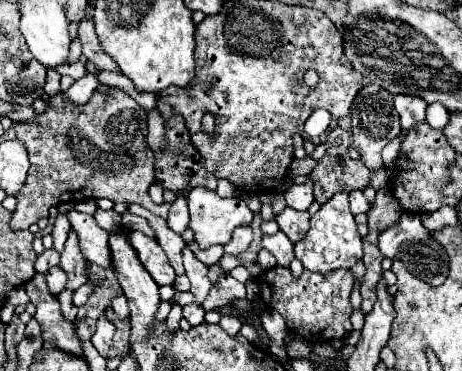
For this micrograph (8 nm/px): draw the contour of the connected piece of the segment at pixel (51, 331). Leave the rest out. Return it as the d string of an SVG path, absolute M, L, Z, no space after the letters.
M35 273L31 281L25 283L25 291L29 295L29 301L37 307L35 319L43 329L43 339L51 341L61 351L67 351L71 355L83 355L75 325L65 321L65 317L61 315L59 301L55 295L49 293L45 275Z

